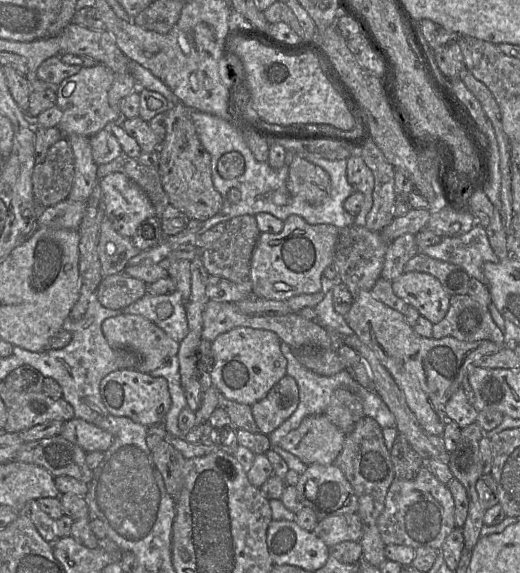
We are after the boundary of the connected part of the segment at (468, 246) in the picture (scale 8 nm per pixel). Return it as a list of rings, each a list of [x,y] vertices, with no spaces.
[[[475,225],[465,234],[453,237],[444,237],[440,243],[420,251],[431,258],[448,262],[461,267],[470,278],[475,278],[484,283],[488,288],[488,281],[483,274],[483,265],[486,262],[498,263],[500,259],[493,252],[485,228]]]

